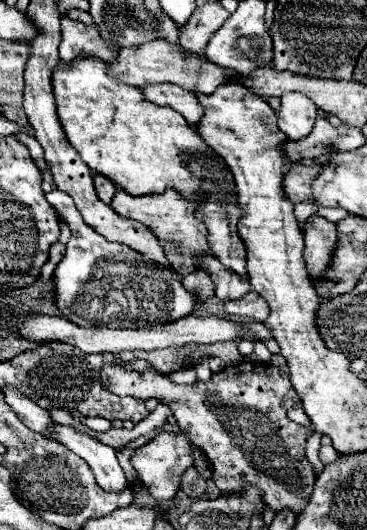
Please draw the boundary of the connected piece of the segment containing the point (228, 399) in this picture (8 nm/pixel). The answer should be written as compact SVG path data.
M241 362L223 368L207 382L185 386L173 384L167 374L157 370L137 372L125 370L121 364L105 364L101 384L117 396L133 396L143 402L157 398L169 406L179 428L211 462L213 482L221 492L241 490L243 480L265 492L265 504L275 514L281 510L301 514L307 506L315 484L313 468L305 458L305 442L311 430L287 420L287 408L301 402L291 386L287 366Z

